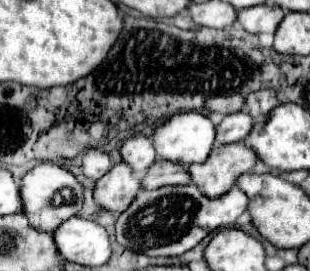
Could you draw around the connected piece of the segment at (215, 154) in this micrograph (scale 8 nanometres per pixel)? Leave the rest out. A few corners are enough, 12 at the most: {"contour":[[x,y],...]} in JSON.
{"contour":[[242,143],[214,145],[188,167],[210,199],[228,191],[258,163]]}

